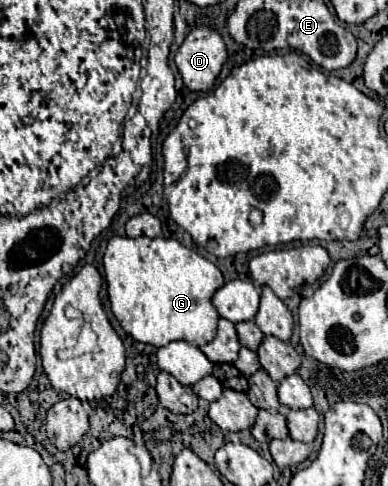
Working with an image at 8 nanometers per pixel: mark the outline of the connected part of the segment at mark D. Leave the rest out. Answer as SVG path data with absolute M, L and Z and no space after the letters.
M194 26L176 52L176 66L190 90L206 92L214 86L216 76L226 62L222 36L208 26Z

